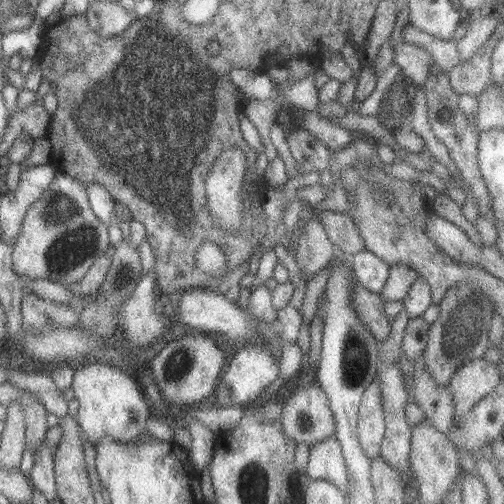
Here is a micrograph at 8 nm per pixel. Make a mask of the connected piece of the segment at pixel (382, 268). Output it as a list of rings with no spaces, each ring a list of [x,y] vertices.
[[[365,249],[346,257],[346,260],[357,284],[379,294],[388,277],[388,264]]]

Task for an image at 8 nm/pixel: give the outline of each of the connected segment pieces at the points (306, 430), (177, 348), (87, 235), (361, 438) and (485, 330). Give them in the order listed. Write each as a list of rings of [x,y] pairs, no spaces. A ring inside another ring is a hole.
[[[316,384],[305,385],[295,390],[290,396],[282,398],[281,413],[277,420],[281,424],[285,437],[296,445],[303,442],[311,446],[333,437],[335,433],[335,422],[325,393]]]
[[[189,335],[189,338],[173,338],[163,350],[159,350],[149,368],[164,404],[176,408],[193,407],[213,394],[228,358],[209,337],[197,335],[191,338]]]
[[[55,174],[39,199],[27,209],[14,241],[15,243],[11,246],[11,270],[28,284],[35,280],[49,280],[66,286],[69,283],[78,282],[93,260],[107,253],[111,247],[108,241],[108,228],[93,216],[83,184],[67,174]]]
[[[373,380],[364,388],[356,414],[358,444],[370,460],[378,457],[383,434],[381,391],[379,391],[379,383]]]
[[[473,281],[457,282],[451,285],[440,300],[439,314],[435,322],[428,325],[427,339],[420,360],[435,386],[444,388],[455,368],[469,360],[481,357],[489,342],[489,327],[493,317],[493,306],[483,296],[482,290]]]

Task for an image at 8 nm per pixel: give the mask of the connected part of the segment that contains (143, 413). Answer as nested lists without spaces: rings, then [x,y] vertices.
[[[87,364],[74,370],[70,388],[78,404],[76,424],[83,432],[85,440],[92,446],[103,438],[127,444],[145,433],[147,417],[153,414],[153,411],[146,395],[139,392],[137,383],[125,371],[111,368],[111,365]]]

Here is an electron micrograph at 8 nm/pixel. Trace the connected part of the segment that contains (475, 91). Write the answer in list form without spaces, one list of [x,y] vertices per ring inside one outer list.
[[[491,34],[471,58],[459,61],[446,73],[454,94],[478,96],[490,84],[490,58],[497,38]]]

